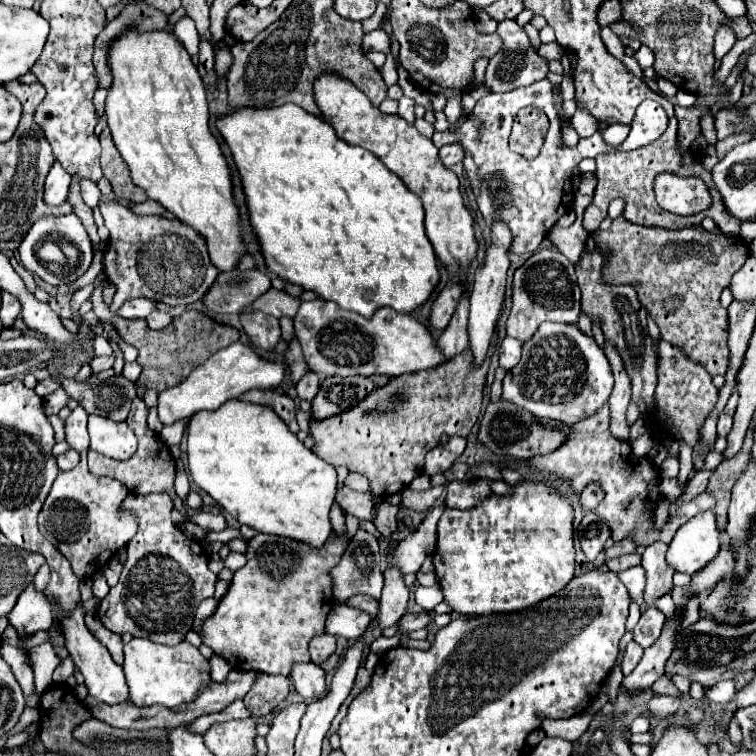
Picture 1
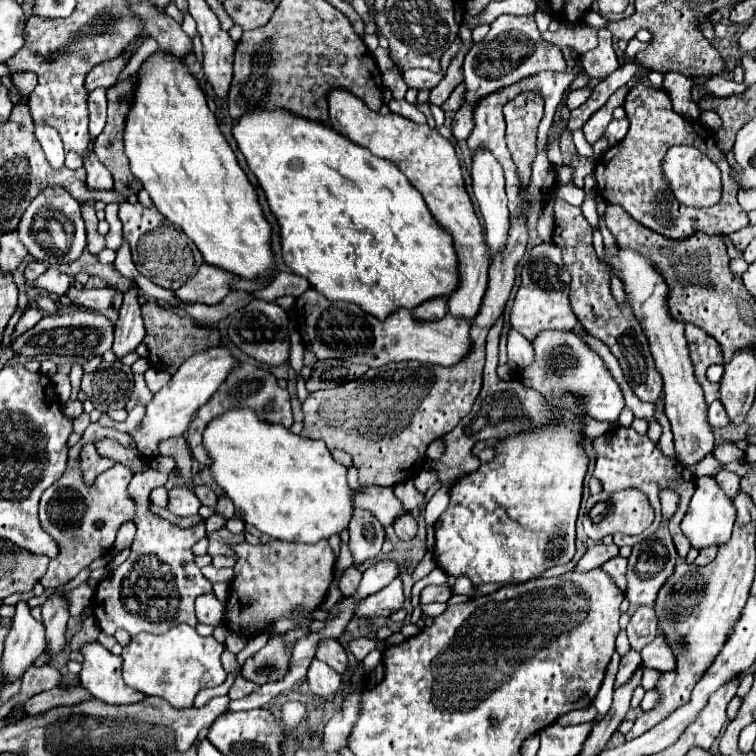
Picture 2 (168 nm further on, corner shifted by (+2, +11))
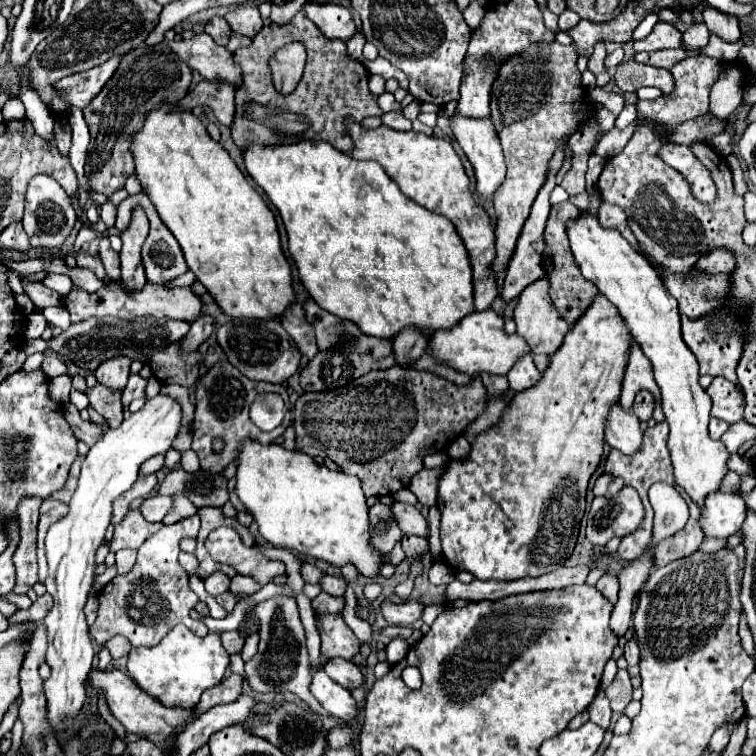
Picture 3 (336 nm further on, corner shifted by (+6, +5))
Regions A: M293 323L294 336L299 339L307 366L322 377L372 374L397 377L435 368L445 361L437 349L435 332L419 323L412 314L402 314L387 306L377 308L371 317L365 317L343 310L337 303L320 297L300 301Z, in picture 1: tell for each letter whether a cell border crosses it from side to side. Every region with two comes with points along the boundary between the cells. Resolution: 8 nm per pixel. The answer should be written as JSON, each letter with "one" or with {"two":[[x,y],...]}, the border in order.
{"A":"one"}

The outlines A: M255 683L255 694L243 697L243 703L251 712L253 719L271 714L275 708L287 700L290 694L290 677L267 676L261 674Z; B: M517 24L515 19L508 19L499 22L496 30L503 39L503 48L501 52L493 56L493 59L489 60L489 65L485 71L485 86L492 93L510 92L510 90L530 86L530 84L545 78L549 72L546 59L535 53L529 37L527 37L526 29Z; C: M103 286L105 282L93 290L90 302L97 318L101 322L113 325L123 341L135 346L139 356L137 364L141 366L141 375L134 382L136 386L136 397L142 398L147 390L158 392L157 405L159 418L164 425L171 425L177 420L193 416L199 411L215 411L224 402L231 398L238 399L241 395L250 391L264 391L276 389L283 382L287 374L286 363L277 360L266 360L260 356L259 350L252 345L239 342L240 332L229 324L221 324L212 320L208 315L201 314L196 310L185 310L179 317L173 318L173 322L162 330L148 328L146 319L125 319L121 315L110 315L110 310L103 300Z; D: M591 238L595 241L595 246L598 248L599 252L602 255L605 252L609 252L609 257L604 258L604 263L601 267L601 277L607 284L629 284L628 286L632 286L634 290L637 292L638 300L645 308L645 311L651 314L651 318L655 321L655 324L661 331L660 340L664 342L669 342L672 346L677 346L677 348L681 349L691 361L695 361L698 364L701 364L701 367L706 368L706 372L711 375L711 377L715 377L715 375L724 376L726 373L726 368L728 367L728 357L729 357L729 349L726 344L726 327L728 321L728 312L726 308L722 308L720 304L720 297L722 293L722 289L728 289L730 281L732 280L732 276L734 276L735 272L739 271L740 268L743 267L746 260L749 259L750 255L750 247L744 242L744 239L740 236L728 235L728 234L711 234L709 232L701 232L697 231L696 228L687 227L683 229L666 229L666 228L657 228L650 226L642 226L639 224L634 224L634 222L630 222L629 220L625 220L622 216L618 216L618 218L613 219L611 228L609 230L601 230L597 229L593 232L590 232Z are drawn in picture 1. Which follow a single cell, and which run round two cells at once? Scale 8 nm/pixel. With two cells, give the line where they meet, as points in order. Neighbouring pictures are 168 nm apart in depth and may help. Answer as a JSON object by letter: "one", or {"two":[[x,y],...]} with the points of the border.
{"A":"one","B":"one","C":{"two":[[238,341],[215,351],[173,387],[158,392]]},"D":"one"}

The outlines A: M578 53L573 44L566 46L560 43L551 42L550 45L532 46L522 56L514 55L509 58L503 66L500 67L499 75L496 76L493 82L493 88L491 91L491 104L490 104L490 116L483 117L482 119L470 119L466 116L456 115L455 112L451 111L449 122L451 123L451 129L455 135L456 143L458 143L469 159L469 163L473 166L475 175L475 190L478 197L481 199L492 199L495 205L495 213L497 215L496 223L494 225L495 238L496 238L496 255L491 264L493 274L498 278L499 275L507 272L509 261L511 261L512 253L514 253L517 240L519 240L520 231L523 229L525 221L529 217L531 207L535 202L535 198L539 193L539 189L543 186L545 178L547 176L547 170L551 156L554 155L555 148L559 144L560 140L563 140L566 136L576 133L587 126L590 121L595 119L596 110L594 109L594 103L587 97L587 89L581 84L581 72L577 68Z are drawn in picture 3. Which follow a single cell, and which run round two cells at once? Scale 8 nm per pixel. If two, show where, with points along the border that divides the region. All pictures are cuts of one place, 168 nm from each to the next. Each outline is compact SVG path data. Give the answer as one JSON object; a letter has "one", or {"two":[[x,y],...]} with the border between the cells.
{"A":{"two":[[490,116],[499,139],[505,163],[504,179],[494,193],[493,199]]}}

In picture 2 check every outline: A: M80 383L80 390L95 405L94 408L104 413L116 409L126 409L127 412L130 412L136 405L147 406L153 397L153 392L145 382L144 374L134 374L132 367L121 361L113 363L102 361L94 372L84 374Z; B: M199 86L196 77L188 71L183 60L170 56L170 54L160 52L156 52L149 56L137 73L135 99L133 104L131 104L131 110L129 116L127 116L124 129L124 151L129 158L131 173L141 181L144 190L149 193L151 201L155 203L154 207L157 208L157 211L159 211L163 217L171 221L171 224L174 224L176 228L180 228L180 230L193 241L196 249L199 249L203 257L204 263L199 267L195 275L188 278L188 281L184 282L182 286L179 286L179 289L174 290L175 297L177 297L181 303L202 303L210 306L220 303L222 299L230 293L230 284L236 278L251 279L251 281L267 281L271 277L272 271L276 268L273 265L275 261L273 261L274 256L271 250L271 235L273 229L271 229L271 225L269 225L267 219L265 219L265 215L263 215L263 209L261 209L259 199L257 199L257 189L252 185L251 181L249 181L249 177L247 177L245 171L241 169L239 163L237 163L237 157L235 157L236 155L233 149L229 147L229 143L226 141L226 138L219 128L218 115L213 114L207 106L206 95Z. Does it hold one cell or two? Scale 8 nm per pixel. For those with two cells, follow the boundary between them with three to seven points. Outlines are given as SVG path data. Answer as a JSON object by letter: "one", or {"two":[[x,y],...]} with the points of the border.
{"A":{"two":[[134,374],[132,377],[132,389],[125,404],[126,408]]},"B":{"two":[[204,263],[222,268],[231,272],[236,277]]}}

